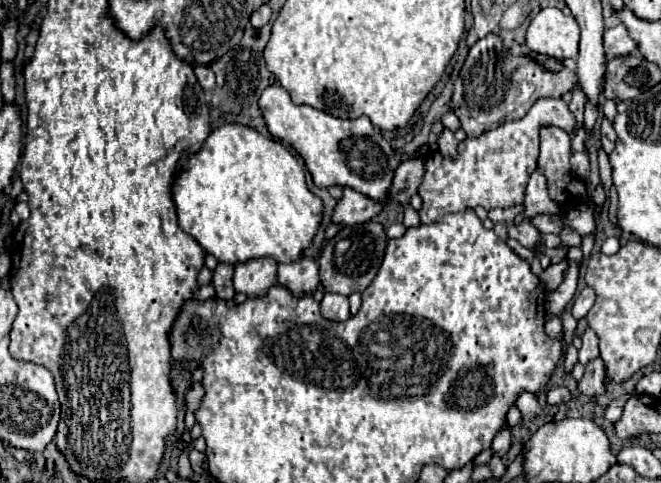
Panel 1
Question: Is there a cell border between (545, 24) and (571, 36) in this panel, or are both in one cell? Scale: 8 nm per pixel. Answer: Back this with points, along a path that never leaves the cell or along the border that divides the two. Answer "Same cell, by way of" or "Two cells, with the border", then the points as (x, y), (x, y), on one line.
Same cell, by way of (543, 29), (554, 39)

